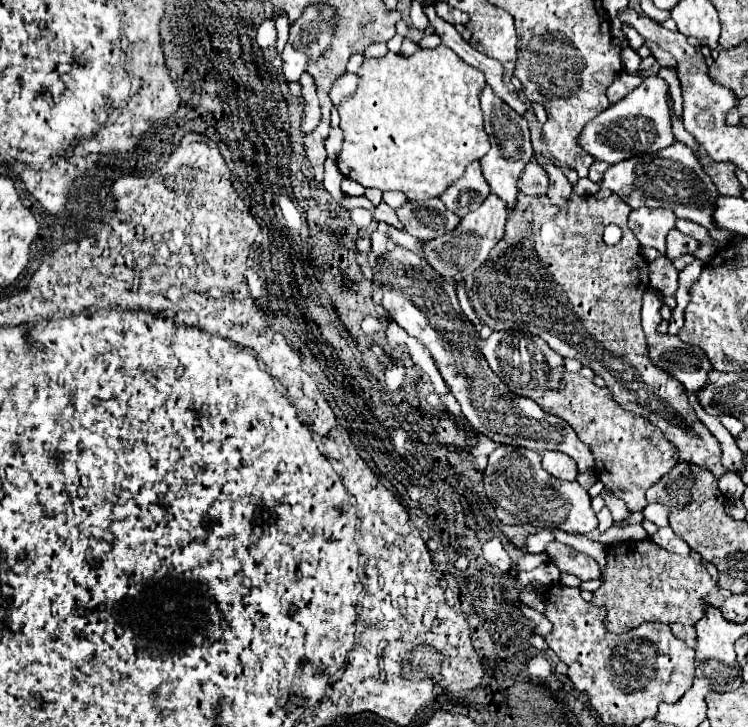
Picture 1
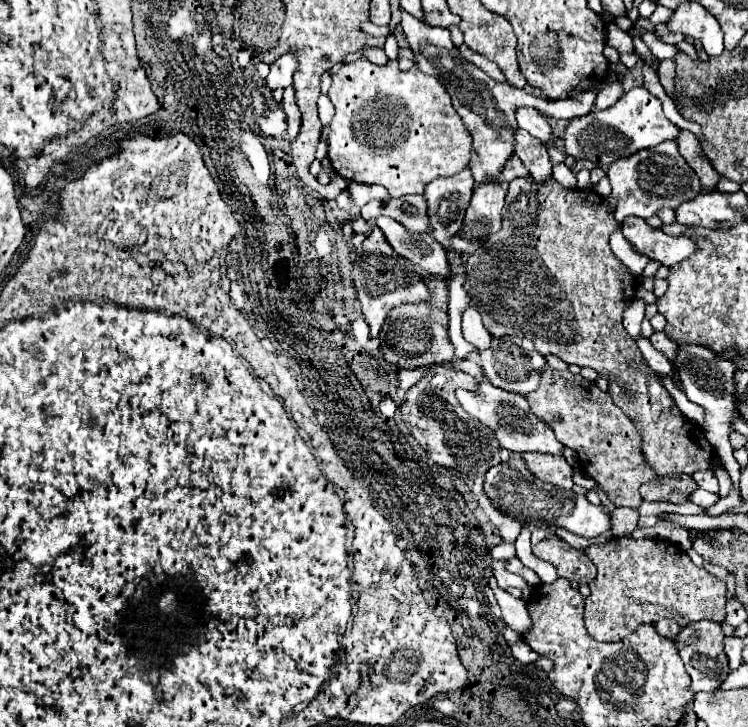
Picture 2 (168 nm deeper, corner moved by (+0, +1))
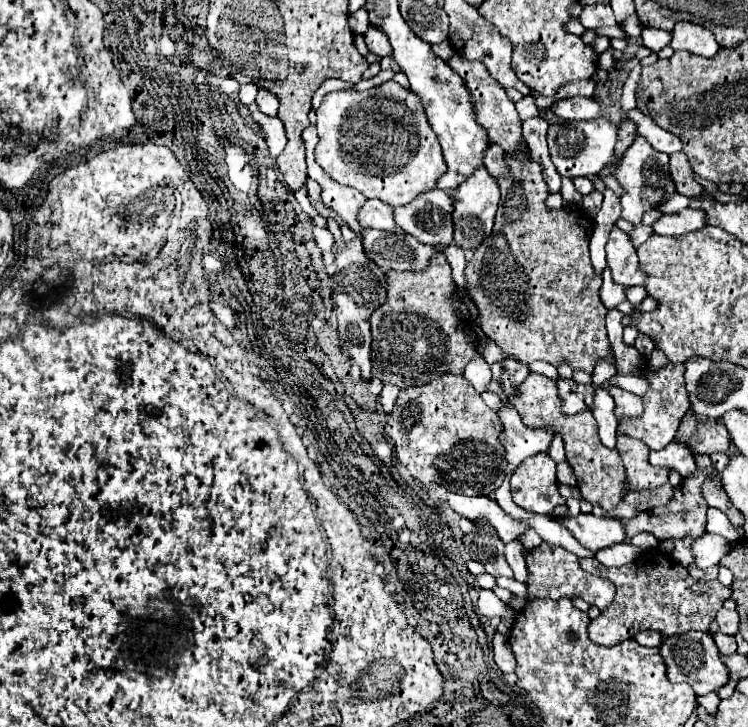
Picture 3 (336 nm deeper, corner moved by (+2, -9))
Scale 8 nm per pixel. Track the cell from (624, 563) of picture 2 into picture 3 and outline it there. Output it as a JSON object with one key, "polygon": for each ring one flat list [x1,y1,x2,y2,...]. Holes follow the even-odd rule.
{"polygon":[[658,552,644,554,636,562,620,568,606,568,596,558,582,558,580,566,586,572,594,572,602,578,608,576,608,580,616,586,614,602,608,606,608,610,600,612,600,616,588,624,590,640,600,646,614,646,642,630,656,630,662,636,684,634,690,630,708,632,708,626,716,618,716,612,732,594,732,590,728,586,722,586,718,580,694,580,684,566,674,562,674,558,662,556]]}

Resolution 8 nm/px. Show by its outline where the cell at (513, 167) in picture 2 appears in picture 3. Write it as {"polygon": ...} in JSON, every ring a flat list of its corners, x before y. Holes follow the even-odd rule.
{"polygon":[[490,144,484,152,484,168,494,176,502,176,506,174,506,168,504,168,504,150,498,146,498,144]]}

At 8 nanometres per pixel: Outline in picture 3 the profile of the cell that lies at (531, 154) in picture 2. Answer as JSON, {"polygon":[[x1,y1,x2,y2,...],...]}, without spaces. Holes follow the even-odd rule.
{"polygon":[[454,54,446,60,450,64,450,68,464,80,468,94,470,94,470,102,474,106,474,114,476,114,476,122,488,132,490,142,502,146,506,152,510,150,524,150,524,140,522,140,522,122,518,118,518,112,514,108,514,104,510,102,510,98,506,96,504,88,498,86,498,82,494,78,490,78,490,72,486,70,486,66,482,66,482,62,472,62,462,58,460,54]]}

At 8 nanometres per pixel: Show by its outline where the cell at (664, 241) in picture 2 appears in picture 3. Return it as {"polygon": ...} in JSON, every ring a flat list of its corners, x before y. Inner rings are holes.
{"polygon":[[612,228,606,244,606,262,612,272,612,280,624,288,638,286,646,280,646,274,638,274,638,256,626,232]]}

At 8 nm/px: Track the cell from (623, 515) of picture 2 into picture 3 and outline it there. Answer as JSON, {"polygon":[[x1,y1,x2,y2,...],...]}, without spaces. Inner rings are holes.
{"polygon":[[702,456,702,458,696,458,696,472,682,478,682,482,674,488,674,496,672,500,666,504,668,512,666,514,648,514,648,512,642,512,638,516,634,516,632,520,626,522,626,534,628,538,640,534,640,532,650,532,654,534,660,542,664,540,672,540,674,544,674,550,672,550,672,558,676,562,680,562,682,566,688,566,692,560,694,560,694,552,692,552,692,544,696,538,700,538,706,530,706,500,702,496,702,484,710,478,716,476,716,470,710,462,708,456]]}

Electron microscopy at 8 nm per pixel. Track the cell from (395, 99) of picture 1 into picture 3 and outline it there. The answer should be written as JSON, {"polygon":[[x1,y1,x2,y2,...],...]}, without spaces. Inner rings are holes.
{"polygon":[[394,80,378,86,378,88,370,88,370,90,362,90,362,92,356,92,356,90,344,90,344,92,332,92,328,94,320,108,316,110,316,116,318,116,318,122,316,122,316,128,318,128,318,144,316,144,316,162,324,168,324,172,336,180,338,184,344,184,344,186,350,186,350,188,356,188,358,192,362,192,366,198,378,198,382,200,384,204,388,206,402,206,410,200,414,200,420,192,424,190,432,190,434,188,434,182,444,174,446,170,446,164,444,164,444,158,442,158,442,148,438,146,438,138,434,138,432,130,430,130,430,124,426,122,426,116,422,114,422,106,418,106,418,96,410,90,404,90,402,86,398,86]]}

